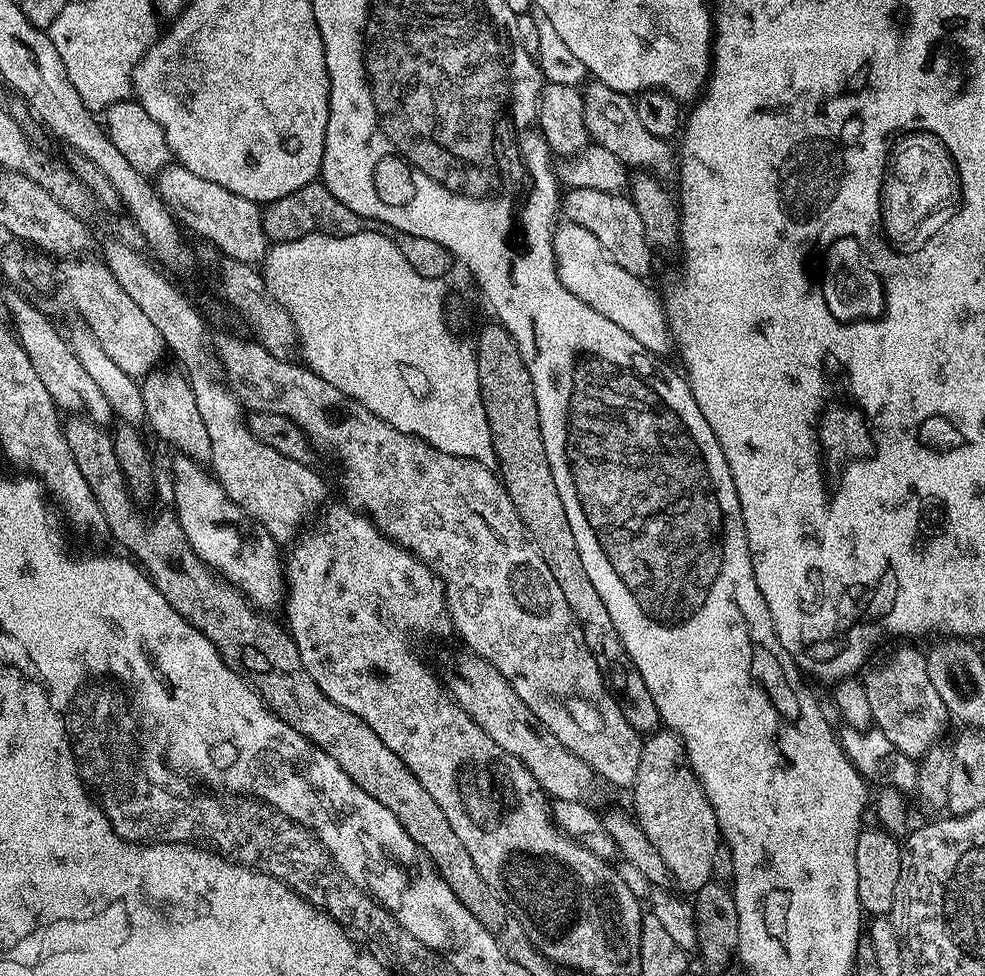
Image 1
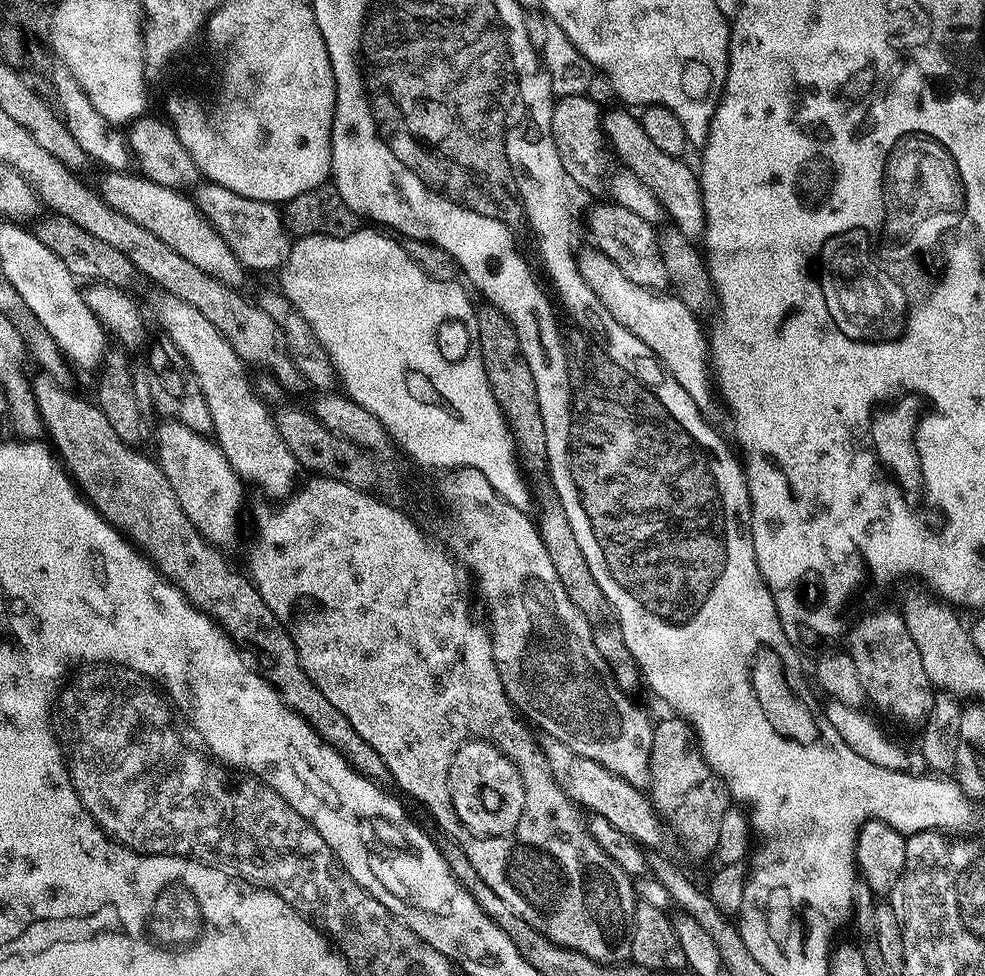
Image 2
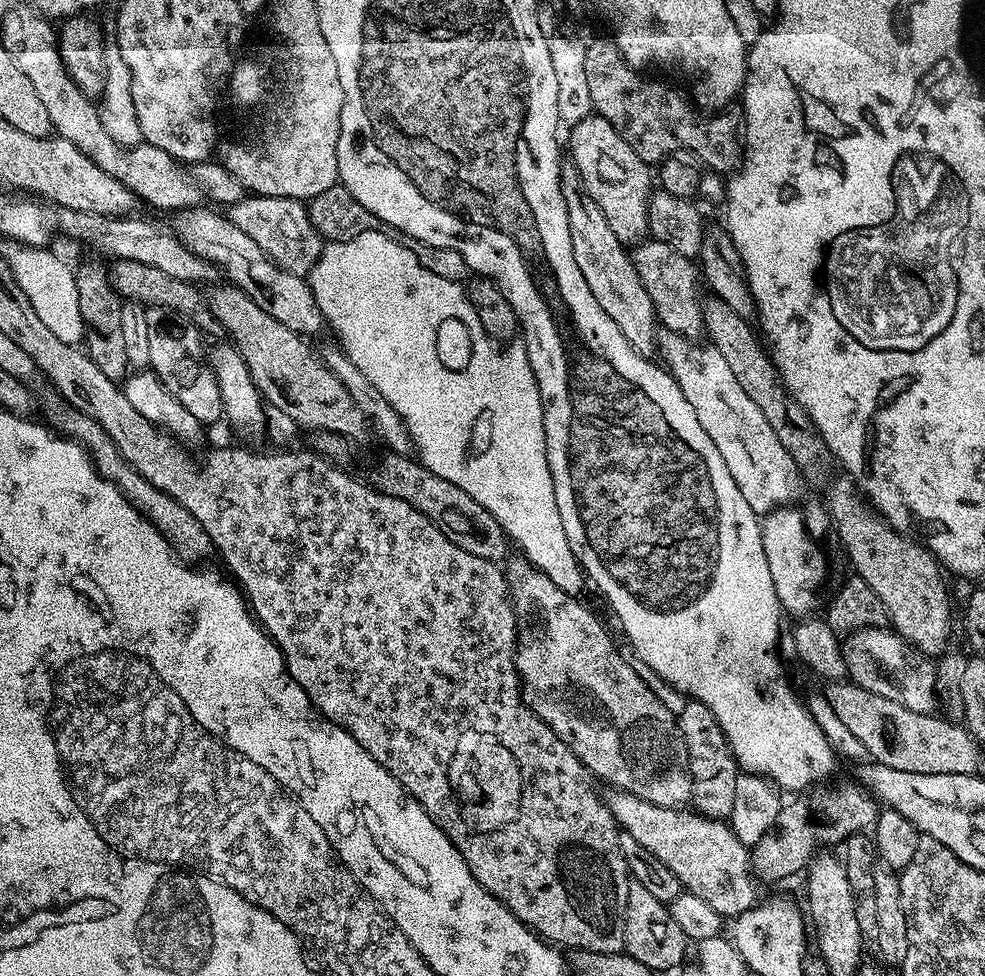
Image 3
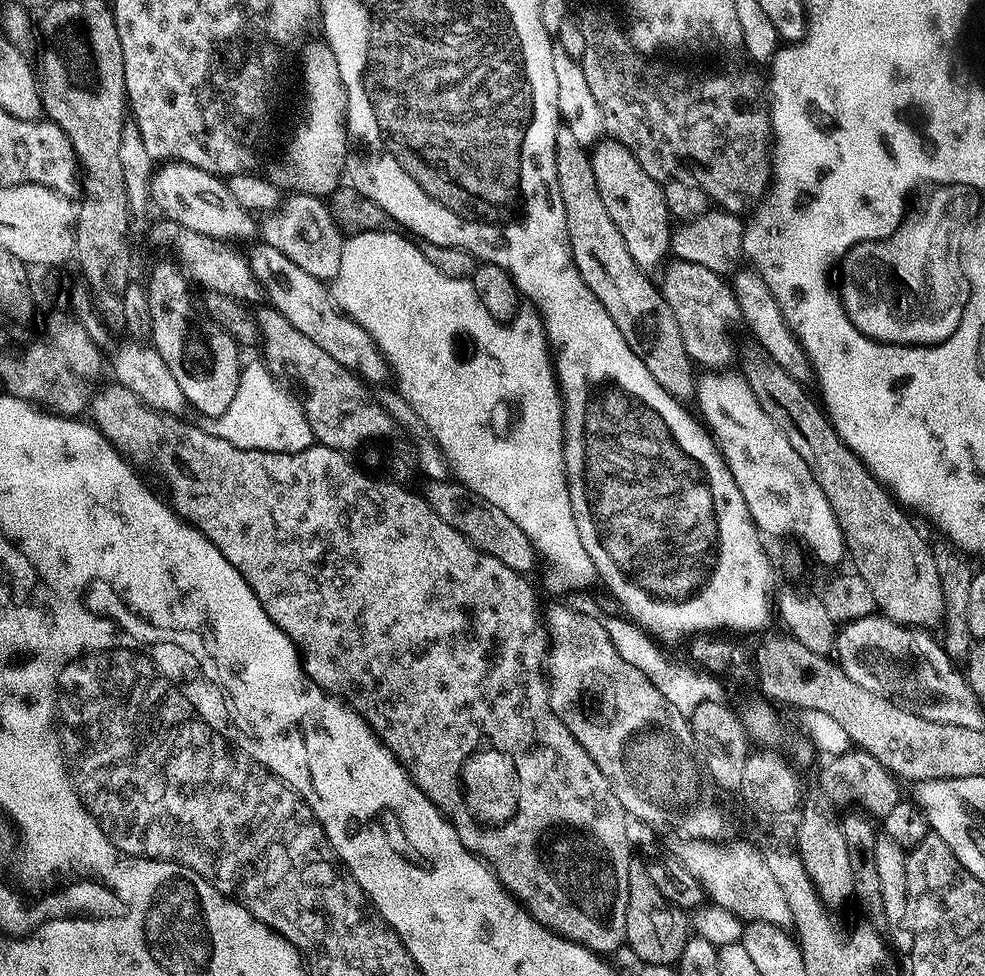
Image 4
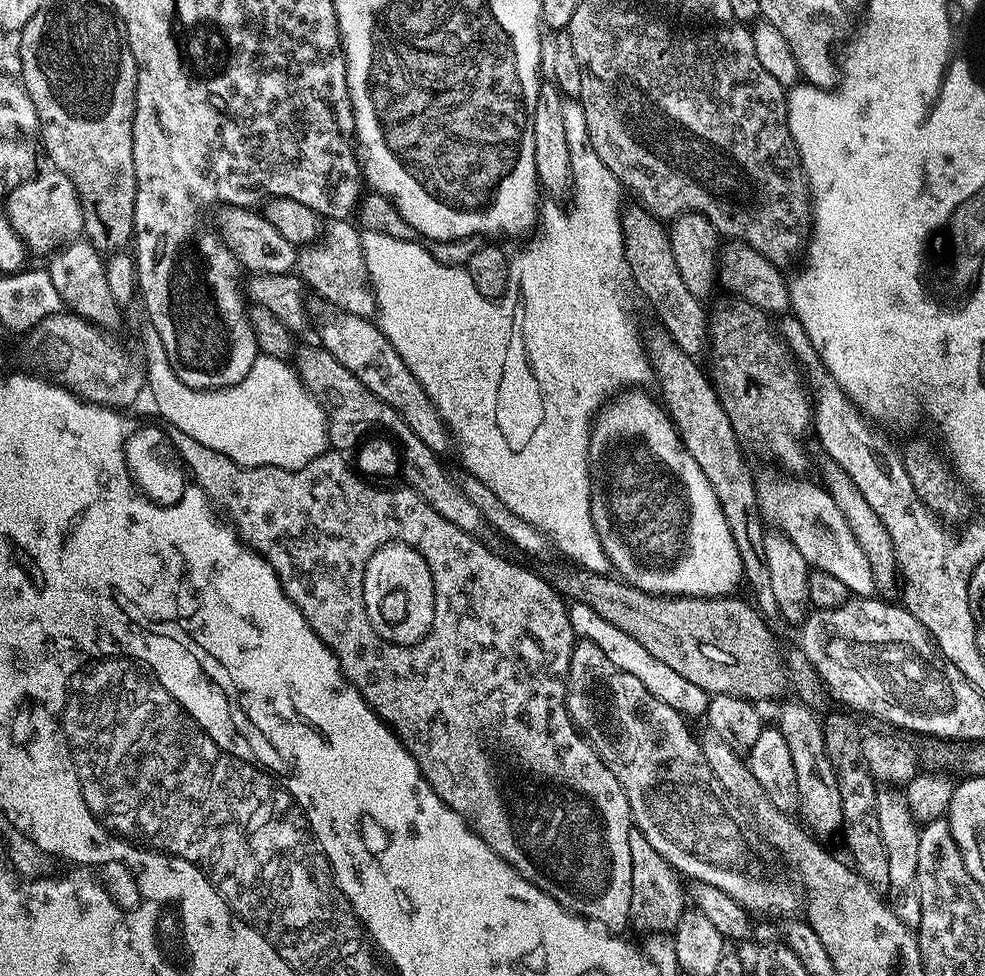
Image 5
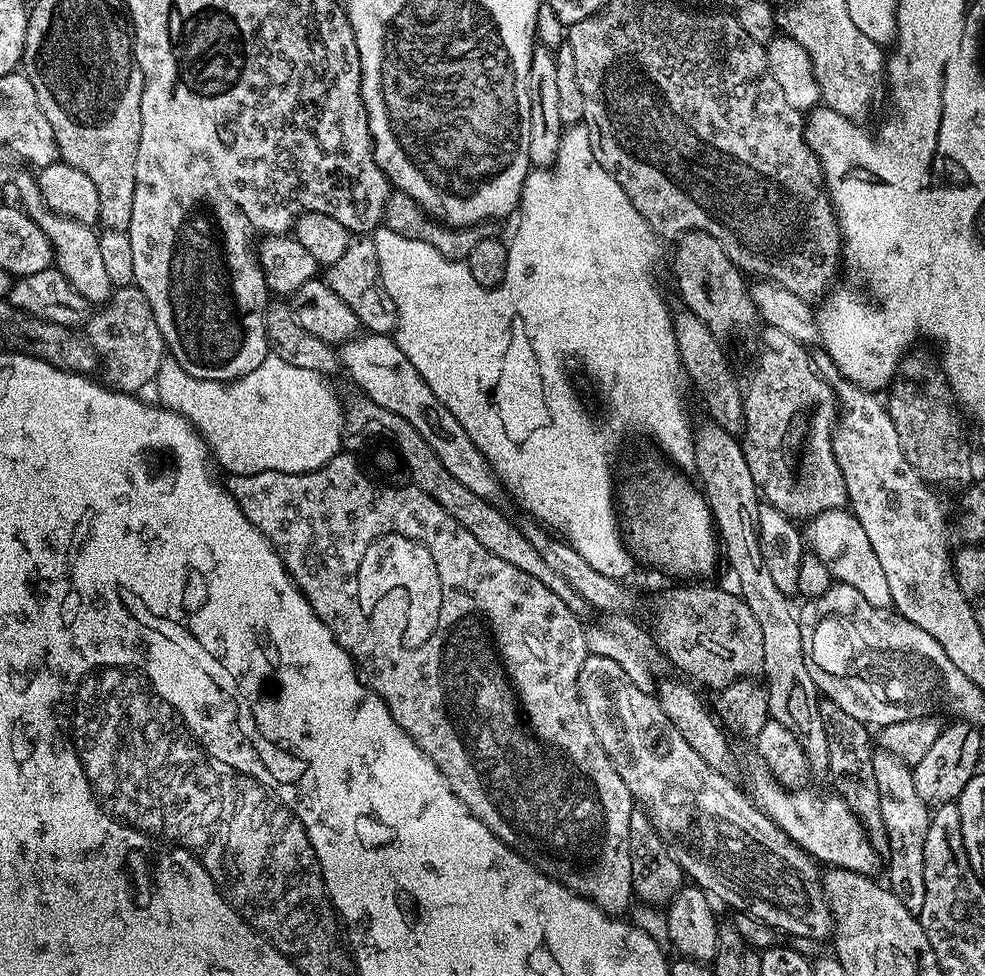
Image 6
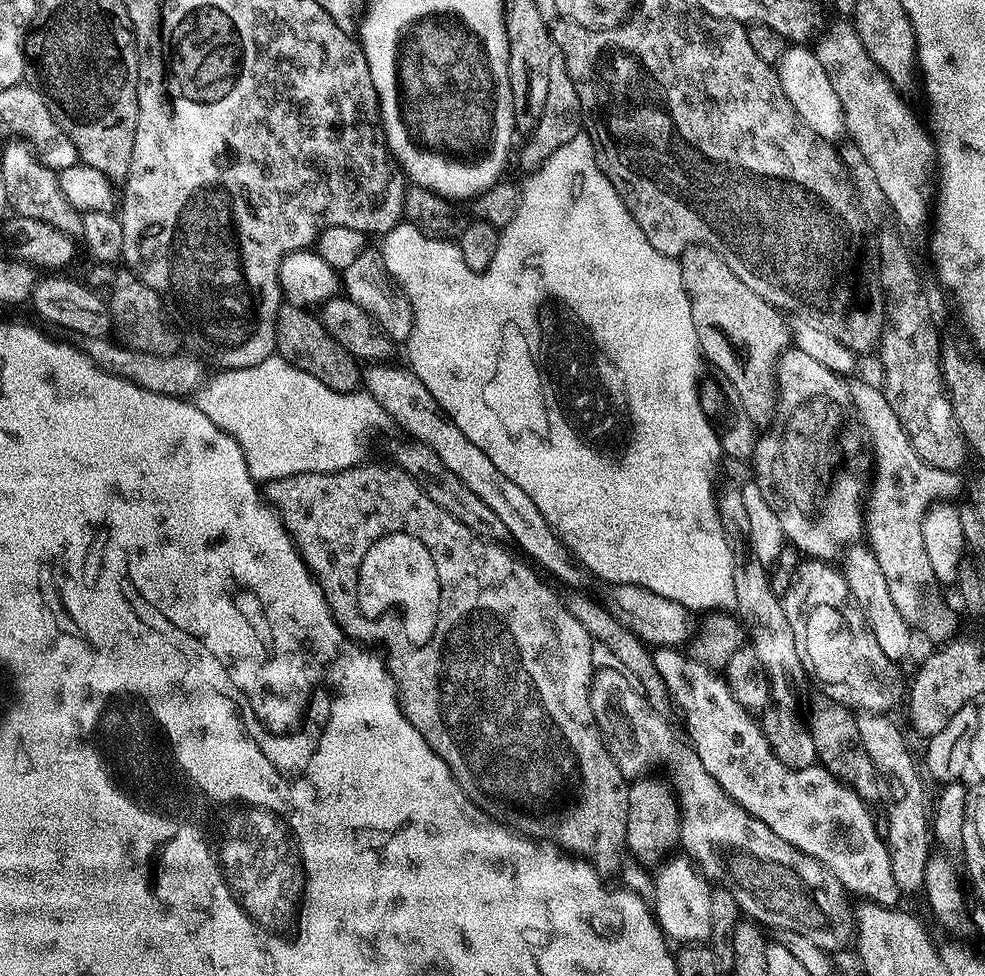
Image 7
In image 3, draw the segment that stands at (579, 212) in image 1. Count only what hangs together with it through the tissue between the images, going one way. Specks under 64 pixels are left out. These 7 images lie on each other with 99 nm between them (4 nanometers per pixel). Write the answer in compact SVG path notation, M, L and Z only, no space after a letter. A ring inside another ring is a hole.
M653 238L633 247L630 255L632 265L642 278L642 286L646 286L646 294L650 294L650 302L654 302L657 321L669 332L676 332L693 342L699 341L704 332L704 306L700 296L702 276L697 265L689 257Z

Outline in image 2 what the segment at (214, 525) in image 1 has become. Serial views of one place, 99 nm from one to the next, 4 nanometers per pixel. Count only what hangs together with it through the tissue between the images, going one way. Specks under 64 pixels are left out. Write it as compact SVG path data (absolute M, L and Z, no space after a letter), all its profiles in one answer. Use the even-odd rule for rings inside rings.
M164 418L159 422L154 459L178 497L178 506L186 510L186 518L194 522L196 529L208 541L225 546L235 538L240 518L240 498L244 494L240 476L232 469L230 462L226 462L226 454L222 454L215 439L198 434L177 420Z

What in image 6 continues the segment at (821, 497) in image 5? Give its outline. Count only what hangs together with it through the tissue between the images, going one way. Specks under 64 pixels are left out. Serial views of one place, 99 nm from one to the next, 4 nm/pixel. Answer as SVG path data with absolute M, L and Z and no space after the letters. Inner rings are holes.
M835 508L813 516L803 525L802 535L811 555L817 556L839 583L854 586L854 590L858 590L858 594L862 594L870 606L892 608L886 573L878 562L865 530L851 511Z

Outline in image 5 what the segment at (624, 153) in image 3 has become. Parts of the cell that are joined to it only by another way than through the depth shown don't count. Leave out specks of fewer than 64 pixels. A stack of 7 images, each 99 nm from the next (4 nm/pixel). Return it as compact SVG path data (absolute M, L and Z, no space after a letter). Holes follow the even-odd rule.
M644 206L638 208L625 207L620 225L624 231L624 262L627 271L632 272L632 280L636 288L648 299L650 307L656 311L659 325L671 337L672 342L682 346L686 354L700 358L705 355L708 343L708 317L701 297L695 296L686 282L682 282L682 274L678 272L678 262L674 262L674 250L670 250L668 228Z

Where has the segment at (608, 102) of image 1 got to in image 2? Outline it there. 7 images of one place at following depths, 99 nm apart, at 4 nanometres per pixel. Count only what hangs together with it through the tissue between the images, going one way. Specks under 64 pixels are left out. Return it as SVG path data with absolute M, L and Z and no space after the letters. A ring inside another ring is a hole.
M616 110L605 111L602 119L604 121L604 134L607 136L615 157L625 164L623 166L641 180L654 195L657 196L667 219L672 219L675 231L681 232L689 238L703 237L706 230L706 206L700 189L700 177L695 171L692 172L683 163L683 159L662 154L650 138L646 138L646 130L642 130L639 119L628 112Z

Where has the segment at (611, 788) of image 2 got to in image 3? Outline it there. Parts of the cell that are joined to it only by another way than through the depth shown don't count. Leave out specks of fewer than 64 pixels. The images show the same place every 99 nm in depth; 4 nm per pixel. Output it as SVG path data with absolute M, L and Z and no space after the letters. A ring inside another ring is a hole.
M612 790L609 793L606 796L608 809L614 814L617 825L638 842L642 842L642 846L646 846L646 850L650 850L650 854L654 854L658 862L666 862L666 866L670 866L670 870L678 874L680 887L687 895L689 892L690 895L697 896L697 901L710 905L723 918L738 917L759 903L760 884L752 875L749 849L747 845L738 842L737 836L733 834L731 827L725 821L712 820L692 810L688 812L654 806L629 792Z

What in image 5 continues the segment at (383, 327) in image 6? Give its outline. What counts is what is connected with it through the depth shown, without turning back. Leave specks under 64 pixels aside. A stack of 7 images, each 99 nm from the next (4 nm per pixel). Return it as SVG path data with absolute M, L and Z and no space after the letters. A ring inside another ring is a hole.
M351 219L331 221L322 232L324 244L311 242L299 249L298 275L311 291L313 288L326 303L332 304L328 306L333 309L372 318L376 315L376 294L368 283L360 234L361 229Z

